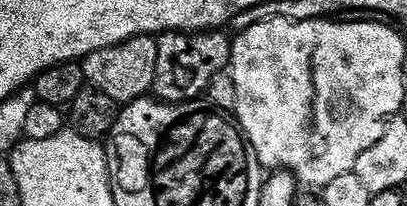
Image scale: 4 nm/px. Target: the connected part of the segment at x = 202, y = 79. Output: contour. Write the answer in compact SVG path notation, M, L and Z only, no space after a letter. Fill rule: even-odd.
M221 31L207 33L163 33L157 37L159 47L159 63L155 63L155 83L153 93L156 100L168 101L170 105L178 105L184 101L196 101L208 90L212 77L226 72L231 59L232 40Z

